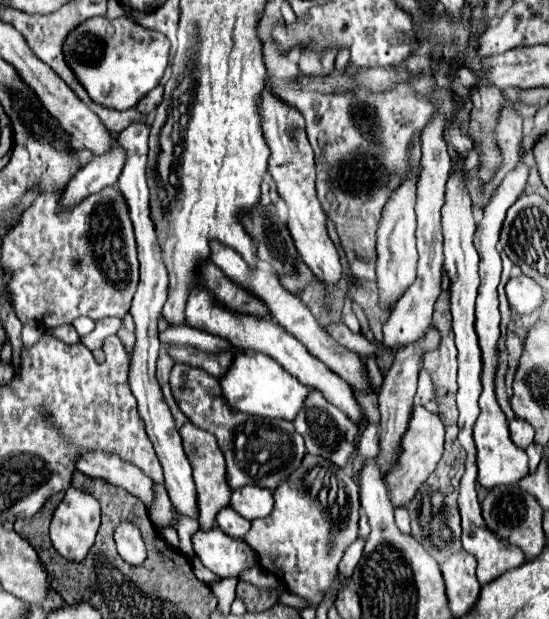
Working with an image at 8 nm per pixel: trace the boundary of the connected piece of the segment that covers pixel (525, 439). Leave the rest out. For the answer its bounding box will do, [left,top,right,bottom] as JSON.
[509,420,533,448]

